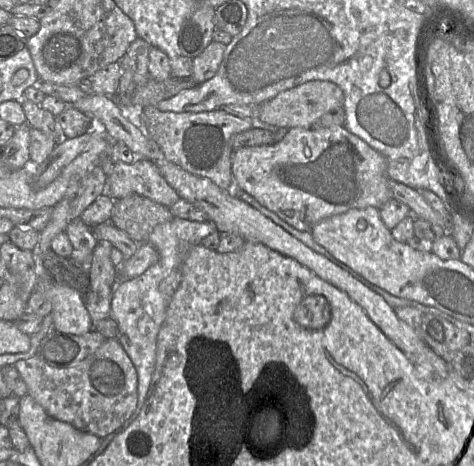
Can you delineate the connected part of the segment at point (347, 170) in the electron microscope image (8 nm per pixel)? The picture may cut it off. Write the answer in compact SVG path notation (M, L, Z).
M343 126L320 129L290 128L285 137L271 145L240 148L233 152L231 172L234 185L251 195L298 231L311 231L323 219L350 209L380 208L390 199L386 158Z

